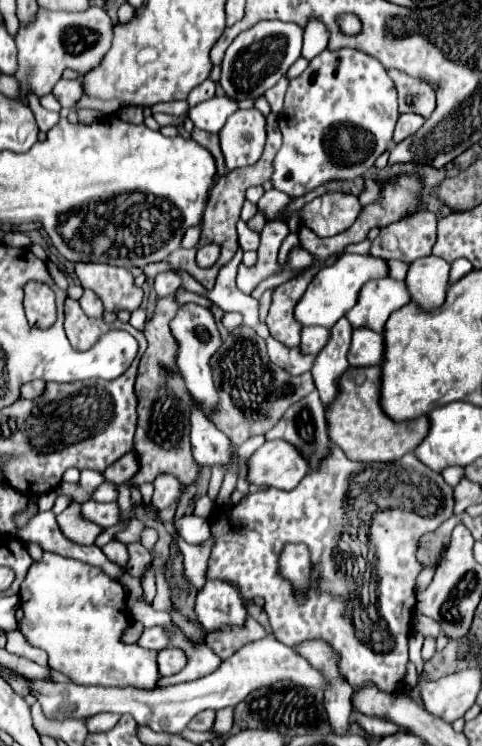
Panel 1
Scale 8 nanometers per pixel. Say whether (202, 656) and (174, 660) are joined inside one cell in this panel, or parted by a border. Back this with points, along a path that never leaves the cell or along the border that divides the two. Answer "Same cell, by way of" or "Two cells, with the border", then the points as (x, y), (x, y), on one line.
Two cells, with the border (160, 676), (171, 677), (173, 676), (173, 674), (177, 674), (177, 672), (180, 672), (187, 665), (187, 657), (185, 652)

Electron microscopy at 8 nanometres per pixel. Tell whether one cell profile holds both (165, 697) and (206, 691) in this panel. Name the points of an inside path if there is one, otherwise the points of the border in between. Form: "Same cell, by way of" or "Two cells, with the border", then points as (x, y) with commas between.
Same cell, by way of (186, 694)

